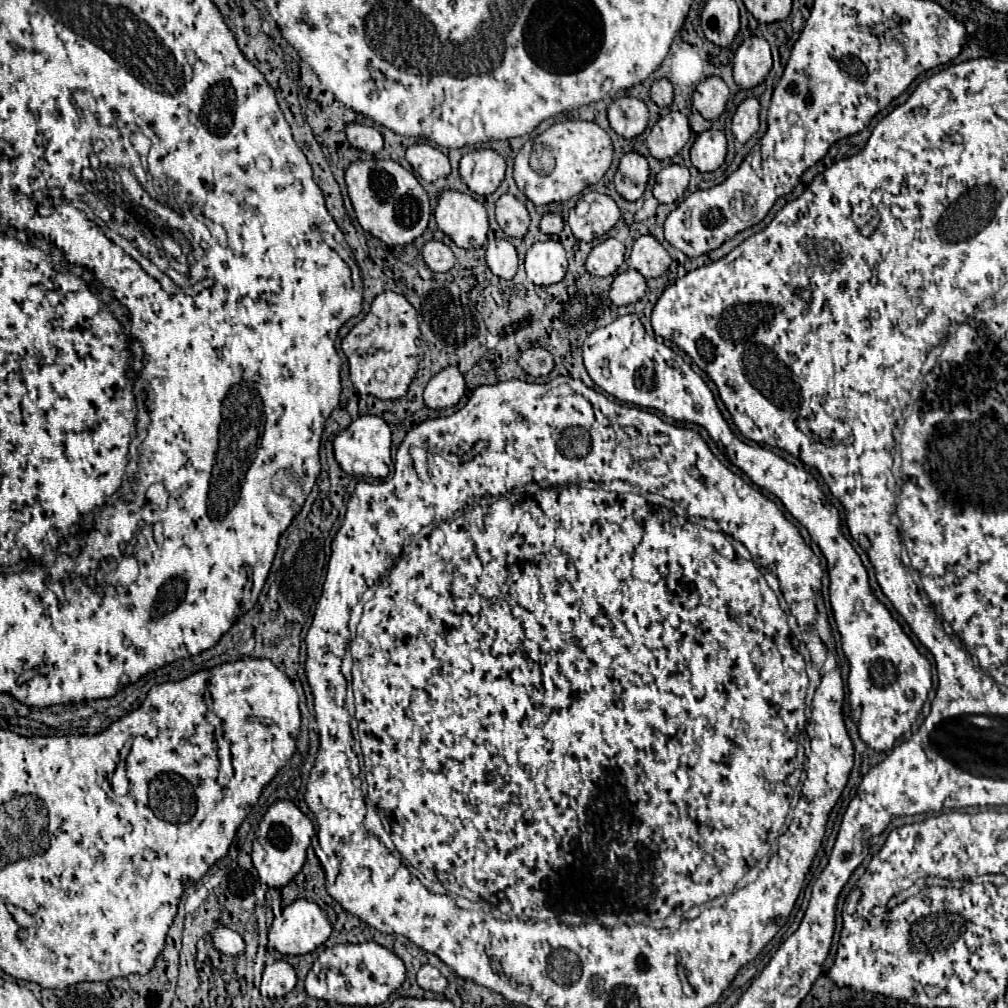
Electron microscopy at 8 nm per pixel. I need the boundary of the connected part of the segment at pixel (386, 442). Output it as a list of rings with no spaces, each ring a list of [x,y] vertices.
[[[365,414],[353,420],[333,442],[335,458],[339,466],[349,476],[367,476],[367,478],[385,478],[391,464],[391,430],[381,416]]]

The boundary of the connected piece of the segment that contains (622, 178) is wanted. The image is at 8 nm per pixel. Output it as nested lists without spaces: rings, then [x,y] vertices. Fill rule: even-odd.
[[[627,152],[627,154],[623,154],[623,158],[619,162],[613,184],[625,200],[633,202],[633,200],[641,198],[647,178],[649,178],[649,164],[647,164],[645,156],[637,154],[637,152]]]

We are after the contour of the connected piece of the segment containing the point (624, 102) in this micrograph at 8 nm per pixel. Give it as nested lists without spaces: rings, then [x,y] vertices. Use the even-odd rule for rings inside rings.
[[[619,96],[609,104],[609,124],[623,138],[639,136],[649,122],[649,110],[643,100]]]

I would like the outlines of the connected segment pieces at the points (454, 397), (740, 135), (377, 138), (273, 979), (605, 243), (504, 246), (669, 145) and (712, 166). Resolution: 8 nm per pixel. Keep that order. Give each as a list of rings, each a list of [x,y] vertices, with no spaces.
[[[443,368],[425,386],[425,404],[429,408],[449,408],[455,406],[465,392],[465,378],[459,368]]]
[[[747,98],[737,106],[731,128],[735,138],[743,144],[759,130],[759,102],[755,98]]]
[[[351,122],[351,124],[347,124],[345,134],[347,134],[347,140],[353,148],[359,148],[365,152],[379,152],[383,148],[383,136],[373,126]]]
[[[277,960],[269,966],[265,966],[265,970],[263,970],[261,994],[269,996],[269,998],[279,998],[279,996],[285,996],[287,992],[291,992],[295,988],[295,984],[297,984],[295,968],[285,960]]]
[[[605,238],[597,242],[587,256],[585,268],[593,276],[609,276],[615,274],[617,268],[621,266],[625,256],[625,246],[617,238]]]
[[[495,238],[485,250],[485,260],[491,272],[499,278],[513,278],[517,272],[517,250],[507,238]]]
[[[671,110],[669,114],[661,116],[659,122],[651,128],[647,136],[647,144],[655,158],[665,160],[675,156],[687,144],[689,136],[691,130],[687,116],[679,110]]]
[[[705,130],[691,146],[691,164],[699,172],[717,170],[727,154],[727,140],[721,130]]]

